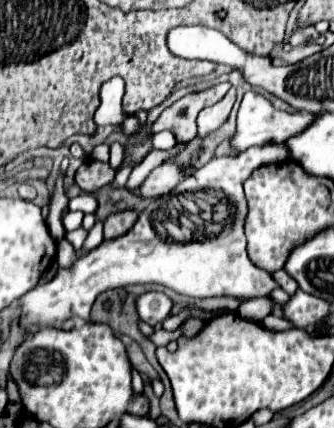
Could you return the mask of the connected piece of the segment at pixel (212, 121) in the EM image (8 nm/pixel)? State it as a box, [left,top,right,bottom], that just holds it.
[198,88,236,138]

